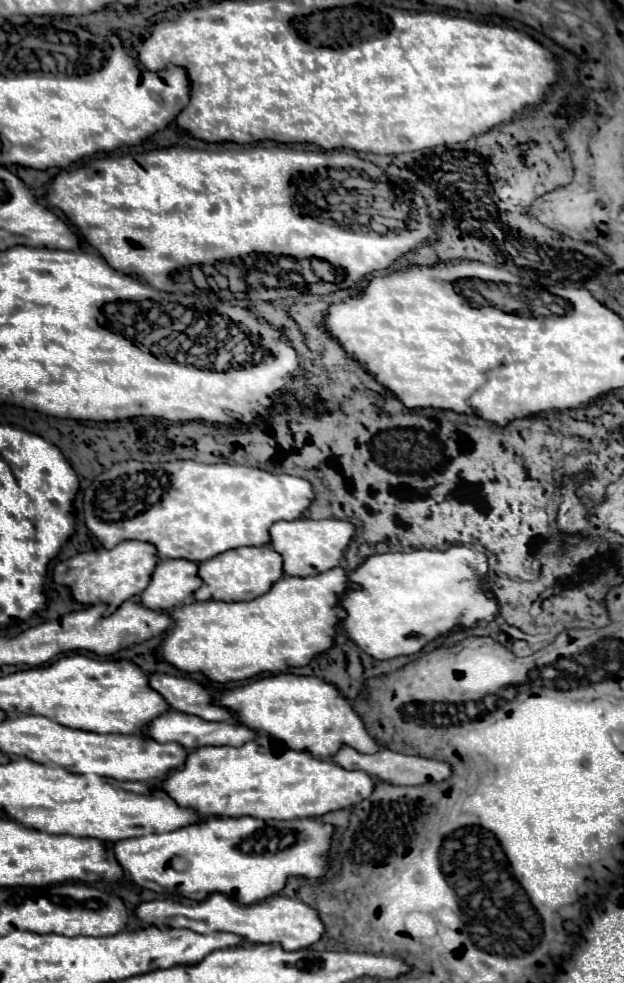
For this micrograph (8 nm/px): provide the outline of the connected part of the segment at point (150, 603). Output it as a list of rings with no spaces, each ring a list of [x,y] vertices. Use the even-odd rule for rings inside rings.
[[[184,559],[158,561],[148,587],[136,597],[136,601],[152,611],[170,611],[192,599],[192,593],[200,587],[196,575],[198,565]]]

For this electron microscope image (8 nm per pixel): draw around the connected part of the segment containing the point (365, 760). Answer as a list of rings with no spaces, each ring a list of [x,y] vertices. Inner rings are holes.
[[[340,747],[340,751],[336,755],[330,757],[332,763],[344,767],[344,769],[358,769],[358,771],[366,771],[372,779],[376,781],[386,781],[392,785],[422,785],[422,783],[436,783],[442,781],[446,777],[450,777],[452,769],[448,763],[442,761],[432,761],[432,759],[422,759],[422,757],[410,757],[410,755],[402,755],[402,753],[394,753],[388,749],[382,749],[374,755],[362,755],[350,747]]]

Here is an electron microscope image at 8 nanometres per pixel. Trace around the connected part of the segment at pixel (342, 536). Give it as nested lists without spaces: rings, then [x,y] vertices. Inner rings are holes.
[[[296,519],[296,521],[278,521],[270,527],[268,533],[270,533],[272,549],[282,555],[284,575],[312,577],[328,569],[334,569],[340,563],[350,537],[354,535],[354,527],[338,519],[322,519],[322,521]]]

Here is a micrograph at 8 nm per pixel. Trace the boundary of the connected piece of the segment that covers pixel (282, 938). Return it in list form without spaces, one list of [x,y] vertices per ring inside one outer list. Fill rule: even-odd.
[[[214,893],[208,899],[196,903],[196,905],[184,905],[172,899],[154,899],[140,903],[134,909],[134,917],[138,927],[158,927],[158,929],[190,929],[200,935],[210,935],[210,933],[234,933],[244,939],[248,945],[270,945],[278,943],[282,945],[284,951],[298,951],[304,949],[312,943],[316,943],[322,933],[324,925],[318,919],[318,913],[300,903],[298,899],[288,899],[288,897],[270,897],[260,903],[252,905],[240,905],[234,903],[230,897],[222,893]]]

